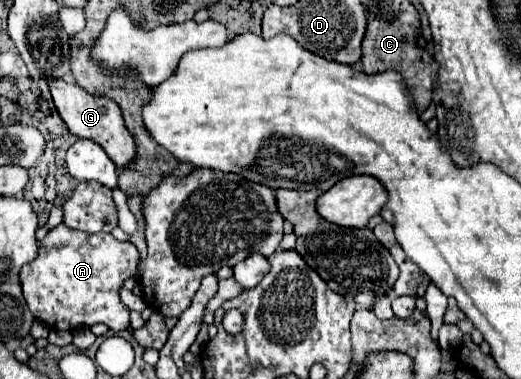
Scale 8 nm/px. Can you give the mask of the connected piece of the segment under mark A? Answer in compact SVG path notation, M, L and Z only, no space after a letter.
M63 223L49 233L39 243L39 255L35 261L27 263L21 269L21 287L23 297L29 305L29 311L37 321L47 323L51 329L67 329L75 331L79 327L89 327L93 323L105 323L111 331L129 329L129 309L119 299L119 287L125 279L135 277L139 263L139 251L131 243L117 241L111 233L89 235L85 231L69 229Z

